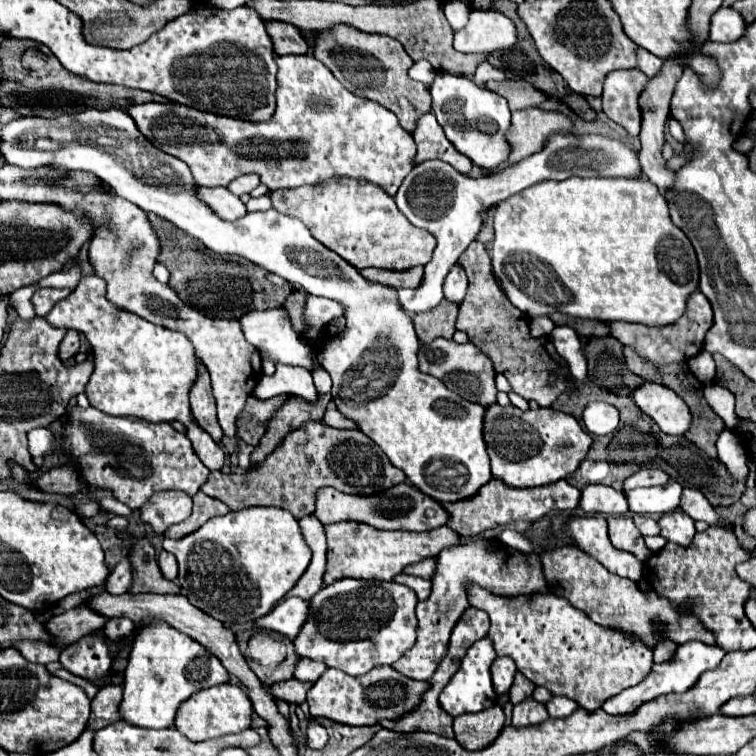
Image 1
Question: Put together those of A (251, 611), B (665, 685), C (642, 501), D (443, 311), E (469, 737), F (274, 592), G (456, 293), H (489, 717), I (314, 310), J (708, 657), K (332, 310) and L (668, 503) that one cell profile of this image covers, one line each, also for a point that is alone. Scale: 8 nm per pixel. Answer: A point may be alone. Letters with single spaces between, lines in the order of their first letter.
A F
B J
C L
D
E H
G
I K

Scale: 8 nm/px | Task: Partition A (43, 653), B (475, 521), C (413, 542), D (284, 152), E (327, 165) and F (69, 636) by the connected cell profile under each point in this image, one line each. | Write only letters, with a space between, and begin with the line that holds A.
A
B
C
D E
F

